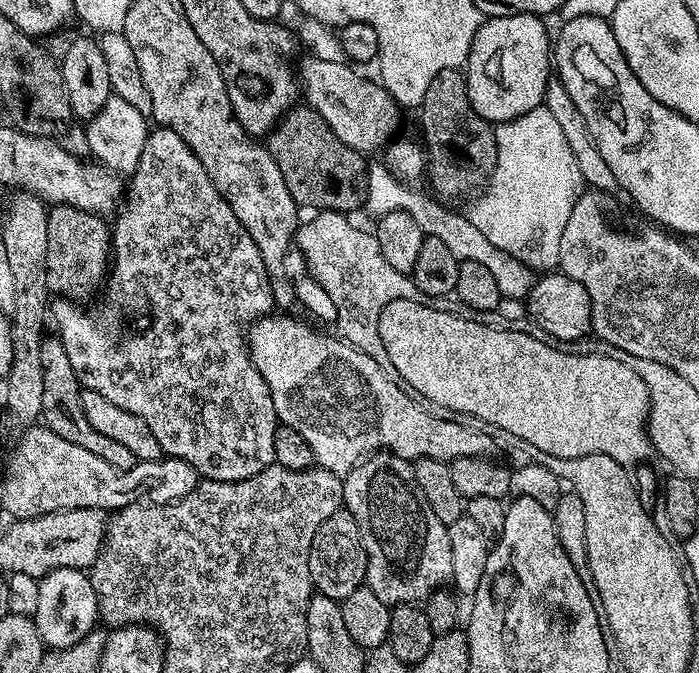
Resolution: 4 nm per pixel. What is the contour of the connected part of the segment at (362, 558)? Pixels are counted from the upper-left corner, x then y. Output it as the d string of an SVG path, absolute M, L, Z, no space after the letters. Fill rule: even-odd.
M341 506L337 512L330 514L322 526L314 534L314 542L310 546L310 578L312 587L326 598L342 601L350 598L354 590L365 587L368 578L368 555L362 542L362 534L358 522L354 522L354 514Z

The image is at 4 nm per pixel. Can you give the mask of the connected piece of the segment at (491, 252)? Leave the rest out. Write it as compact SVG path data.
M372 162L368 164L368 196L364 199L364 208L372 215L372 218L385 216L394 210L402 210L410 214L414 218L414 222L418 222L418 226L422 226L425 236L441 239L450 249L450 254L454 254L457 260L469 260L486 266L486 270L490 270L490 274L494 274L494 282L498 282L501 297L508 299L509 296L512 300L523 301L532 291L533 269L518 262L518 258L498 250L498 246L494 246L494 242L490 242L486 238L486 234L482 234L482 230L478 230L478 226L469 222L467 215L460 213L459 216L456 212L450 212L438 201L431 200L426 193L419 192L416 186L409 186L407 183L401 182L387 163L374 164Z

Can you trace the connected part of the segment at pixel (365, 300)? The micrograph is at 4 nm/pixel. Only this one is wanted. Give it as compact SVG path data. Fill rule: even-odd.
M317 211L316 216L309 224L301 223L299 225L295 247L299 248L300 253L306 258L308 270L312 277L320 282L322 290L330 294L330 298L336 307L335 327L338 326L339 335L347 340L358 350L365 352L382 370L386 373L392 372L392 363L390 354L386 354L386 346L382 346L382 338L378 334L378 322L382 318L382 310L390 306L390 302L395 300L410 300L420 296L418 286L412 281L411 275L406 272L394 270L386 258L382 258L382 246L378 246L375 235L364 228L359 228L356 224L351 224L349 217L342 212Z

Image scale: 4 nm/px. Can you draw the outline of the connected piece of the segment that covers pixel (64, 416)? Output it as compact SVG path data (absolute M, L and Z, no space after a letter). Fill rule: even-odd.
M49 335L42 342L42 370L46 388L42 394L40 412L43 427L54 430L54 434L66 438L66 442L74 442L74 446L82 446L82 450L90 450L90 454L98 454L102 462L110 462L110 466L118 470L130 470L130 466L137 464L136 455L130 449L106 438L106 434L98 434L98 430L86 422L86 414L82 414L80 392L77 391L80 380L74 374L74 366L70 366L70 357L66 355L66 346L60 341L59 335Z

